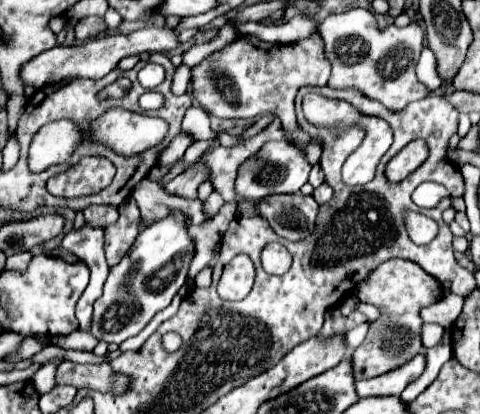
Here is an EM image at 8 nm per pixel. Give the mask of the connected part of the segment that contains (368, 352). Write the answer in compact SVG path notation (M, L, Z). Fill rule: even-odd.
M388 259L370 273L366 283L360 283L356 287L356 295L358 299L372 303L380 309L380 317L370 323L364 343L354 349L350 359L354 377L370 379L388 373L392 369L398 369L404 363L408 363L412 357L422 353L420 309L440 301L444 289L432 275L422 271L422 267L418 267L416 263L410 263L406 259Z

